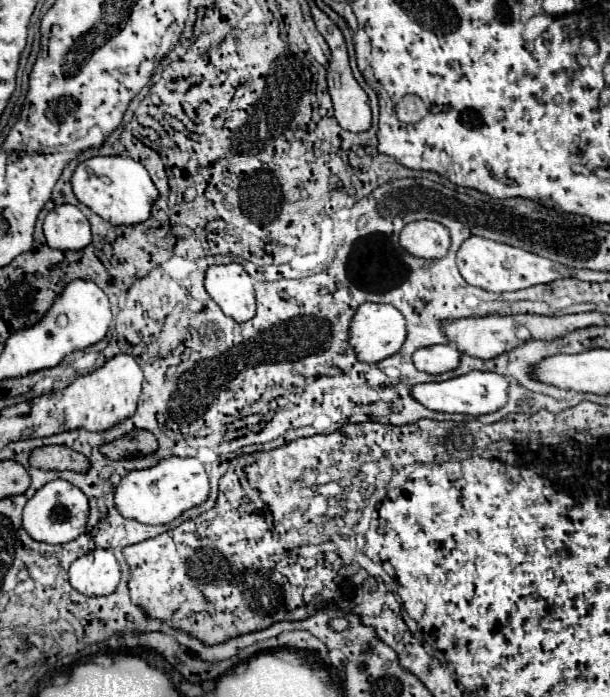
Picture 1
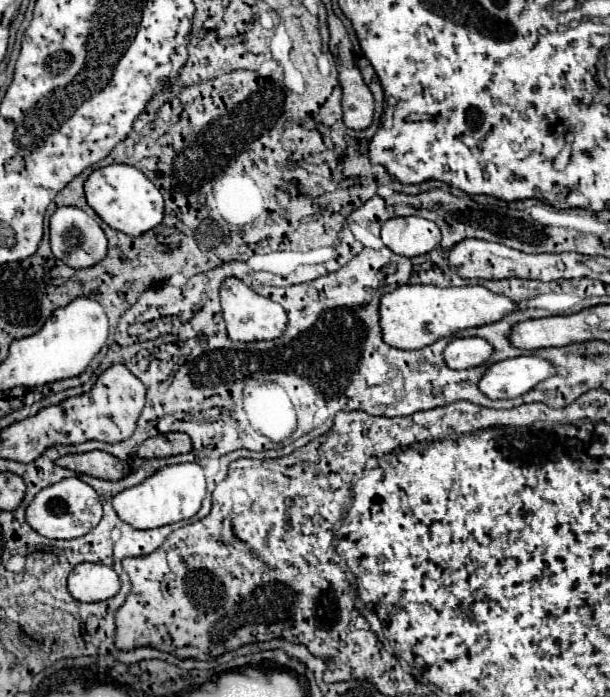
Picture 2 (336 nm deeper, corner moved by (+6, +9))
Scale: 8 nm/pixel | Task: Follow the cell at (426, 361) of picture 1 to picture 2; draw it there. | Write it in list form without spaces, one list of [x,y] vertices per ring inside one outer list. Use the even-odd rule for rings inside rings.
[[[481,337],[451,339],[443,355],[451,369],[471,369],[483,365],[493,355],[493,347]]]

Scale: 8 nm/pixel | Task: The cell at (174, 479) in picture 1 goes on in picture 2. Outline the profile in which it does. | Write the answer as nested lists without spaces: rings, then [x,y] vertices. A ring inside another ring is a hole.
[[[197,463],[167,465],[159,469],[153,477],[145,479],[141,485],[121,491],[113,497],[113,509],[121,521],[129,523],[133,529],[155,529],[169,523],[191,519],[205,497],[205,473]]]

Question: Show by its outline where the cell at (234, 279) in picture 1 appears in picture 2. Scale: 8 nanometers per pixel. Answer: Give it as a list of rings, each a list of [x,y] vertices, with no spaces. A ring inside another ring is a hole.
[[[235,277],[225,279],[221,285],[221,307],[223,307],[223,317],[227,323],[229,337],[233,341],[241,341],[241,343],[277,339],[283,335],[287,321],[289,321],[285,315],[285,309],[279,303],[257,295],[251,287],[247,287],[243,281],[239,281]]]

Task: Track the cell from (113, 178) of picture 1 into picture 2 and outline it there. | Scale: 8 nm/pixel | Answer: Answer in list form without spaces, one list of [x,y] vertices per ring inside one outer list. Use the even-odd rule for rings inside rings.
[[[107,165],[95,169],[85,181],[85,197],[89,207],[115,231],[125,235],[143,235],[163,221],[163,197],[159,189],[135,167],[131,165]]]

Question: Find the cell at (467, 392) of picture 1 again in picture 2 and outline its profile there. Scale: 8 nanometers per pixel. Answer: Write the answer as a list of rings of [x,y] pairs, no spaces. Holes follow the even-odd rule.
[[[537,355],[505,359],[487,369],[479,381],[479,389],[489,399],[515,399],[555,373],[557,367]]]

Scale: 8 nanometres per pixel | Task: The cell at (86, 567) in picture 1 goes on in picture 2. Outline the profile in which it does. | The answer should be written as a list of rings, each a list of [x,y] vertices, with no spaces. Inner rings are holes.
[[[79,563],[69,573],[67,587],[73,599],[81,603],[97,603],[117,595],[121,589],[121,581],[117,573],[107,565]]]

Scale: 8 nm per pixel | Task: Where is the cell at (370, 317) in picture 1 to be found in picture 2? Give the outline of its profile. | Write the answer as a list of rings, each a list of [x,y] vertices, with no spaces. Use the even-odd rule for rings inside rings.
[[[403,285],[393,293],[381,297],[381,329],[383,339],[397,349],[421,349],[443,337],[451,337],[467,327],[483,327],[501,321],[505,315],[519,309],[513,299],[493,293],[481,285],[469,287],[431,287],[431,285]]]

